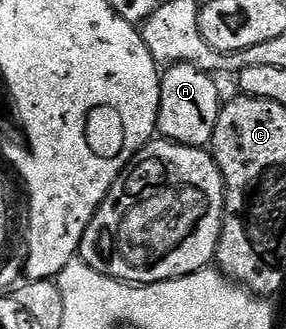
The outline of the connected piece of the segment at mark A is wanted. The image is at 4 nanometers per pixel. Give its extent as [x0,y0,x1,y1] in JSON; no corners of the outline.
[157,63,223,147]

